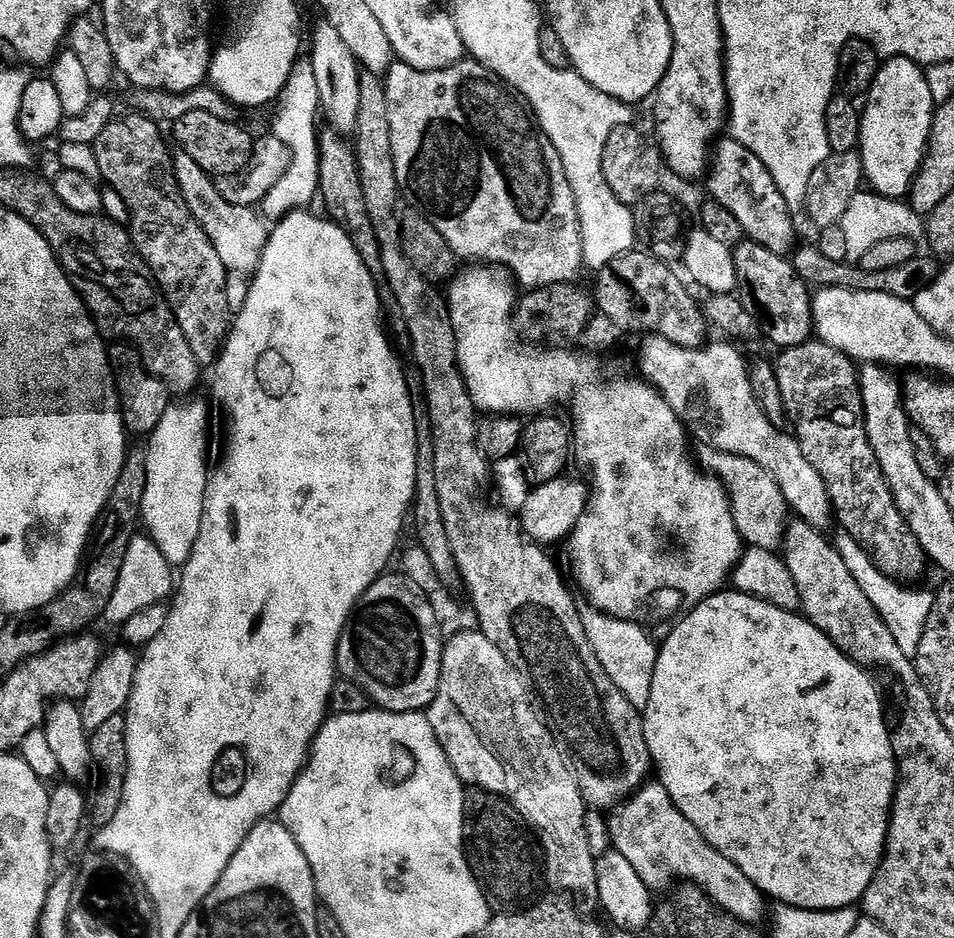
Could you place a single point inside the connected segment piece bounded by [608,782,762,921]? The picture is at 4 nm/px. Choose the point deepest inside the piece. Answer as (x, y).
(647, 829)

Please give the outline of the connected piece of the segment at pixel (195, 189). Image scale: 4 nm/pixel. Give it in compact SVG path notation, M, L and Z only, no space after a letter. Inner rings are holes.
M176 148L171 153L170 163L180 193L184 196L196 221L204 227L204 233L210 238L214 250L218 250L218 258L222 258L225 268L232 274L255 273L260 266L260 254L264 251L270 231L264 216L251 208L227 204L222 194L218 194L213 177L203 172L198 162L194 162L190 154L186 154L186 150Z

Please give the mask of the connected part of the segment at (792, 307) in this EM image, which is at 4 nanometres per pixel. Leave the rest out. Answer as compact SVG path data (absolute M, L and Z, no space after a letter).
M747 238L741 241L740 245L735 245L731 249L736 271L735 291L745 310L752 313L759 321L759 331L763 339L777 344L777 349L780 350L809 343L814 331L813 293L808 285L801 282L791 263L781 253L766 250L766 246L756 244Z

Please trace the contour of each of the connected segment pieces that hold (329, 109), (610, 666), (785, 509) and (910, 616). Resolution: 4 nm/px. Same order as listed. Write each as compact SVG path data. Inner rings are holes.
M321 22L312 34L312 54L308 56L318 87L321 115L325 123L343 136L355 133L359 99L361 97L360 67L356 56L346 46L338 30L327 22Z
M595 610L589 613L584 616L586 638L590 638L590 646L594 646L594 654L598 654L602 670L610 674L614 686L618 686L618 690L626 694L626 698L635 708L644 709L650 702L650 686L654 682L657 641L653 640L640 625L633 624L630 620L619 620Z
M708 448L705 453L704 464L708 467L705 469L728 492L734 526L741 540L745 545L767 552L779 549L784 542L784 530L790 520L790 509L772 475L762 470L756 462L750 462L748 458L742 458L738 454L730 454L717 448Z
M841 531L840 537L835 537L834 543L842 554L850 574L854 574L854 582L862 586L862 594L870 598L870 606L878 610L882 622L894 634L894 642L898 642L902 654L913 658L918 654L918 642L922 642L922 630L926 630L926 618L930 618L930 610L936 601L935 595L931 591L927 592L924 588L912 588L916 586L905 586L897 582L887 571L880 572L881 565L873 560L868 549L862 547L856 541L855 536L848 532Z

